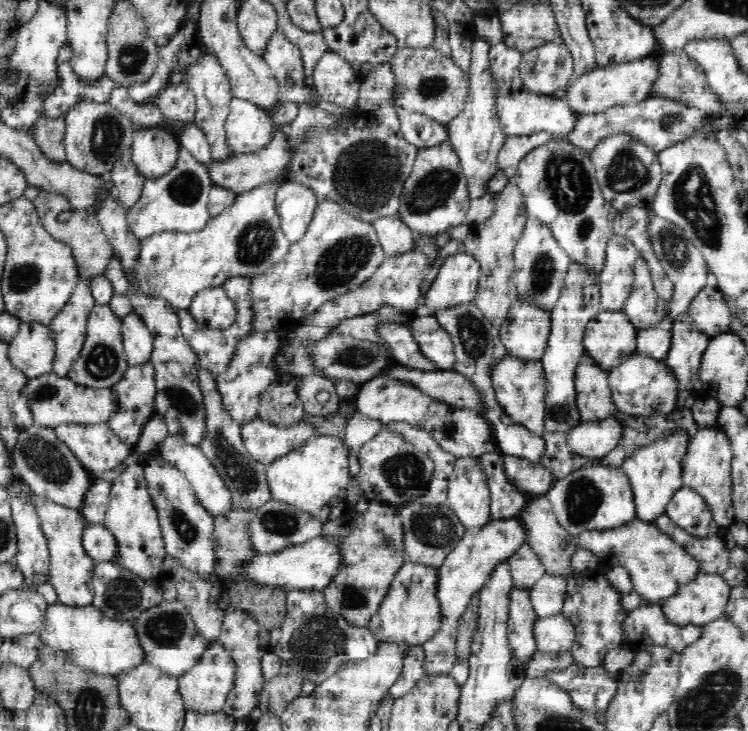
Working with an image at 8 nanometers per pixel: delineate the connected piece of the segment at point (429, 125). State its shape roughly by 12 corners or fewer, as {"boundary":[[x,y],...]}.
{"boundary":[[398,108],[403,137],[419,149],[448,142],[447,126]]}

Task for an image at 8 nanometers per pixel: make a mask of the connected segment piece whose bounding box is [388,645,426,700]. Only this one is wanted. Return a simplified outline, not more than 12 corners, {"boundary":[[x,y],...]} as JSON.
{"boundary":[[423,645],[409,646],[400,675],[389,688],[397,699],[426,674]]}

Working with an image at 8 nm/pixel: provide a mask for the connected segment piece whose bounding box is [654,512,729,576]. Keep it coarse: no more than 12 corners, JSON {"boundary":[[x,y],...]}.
{"boundary":[[666,512],[654,525],[682,546],[705,574],[728,570],[720,530],[714,537],[687,534]]}

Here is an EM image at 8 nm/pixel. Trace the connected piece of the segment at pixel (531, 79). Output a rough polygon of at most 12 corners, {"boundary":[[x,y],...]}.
{"boundary":[[563,42],[525,52],[519,70],[529,92],[552,95],[573,80]]}

